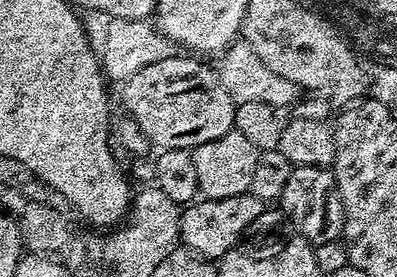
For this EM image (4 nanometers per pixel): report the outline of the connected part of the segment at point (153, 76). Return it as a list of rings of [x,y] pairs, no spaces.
[[[170,54],[166,58],[162,58],[162,62],[142,66],[142,70],[138,70],[138,74],[134,74],[134,78],[123,81],[122,84],[122,88],[124,88],[123,111],[130,118],[134,118],[134,122],[138,122],[138,126],[142,126],[142,134],[146,134],[150,143],[160,150],[165,148],[191,150],[206,142],[214,142],[214,138],[222,138],[222,134],[233,131],[236,122],[237,104],[226,92],[217,69],[212,64],[211,66],[203,64],[200,61],[203,59],[193,58],[188,54],[180,55],[184,56]]]

